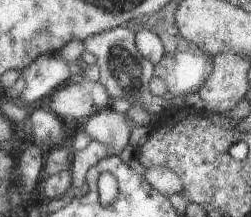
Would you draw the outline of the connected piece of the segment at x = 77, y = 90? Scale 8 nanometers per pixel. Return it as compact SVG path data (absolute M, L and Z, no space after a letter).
M83 78L80 83L69 84L55 89L49 98L49 108L60 118L85 118L101 109L111 105L111 100L103 88L97 82L91 82Z

